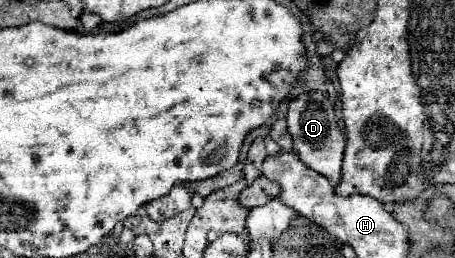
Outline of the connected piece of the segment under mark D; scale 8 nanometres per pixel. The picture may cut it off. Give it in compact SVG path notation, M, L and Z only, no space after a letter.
M310 91L310 93L300 93L298 97L290 99L286 121L288 121L288 131L292 135L292 141L294 141L294 151L300 155L300 159L306 165L310 165L310 169L322 173L334 185L338 185L342 179L342 157L344 157L346 137L340 129L334 103L328 101L328 95L322 91Z

